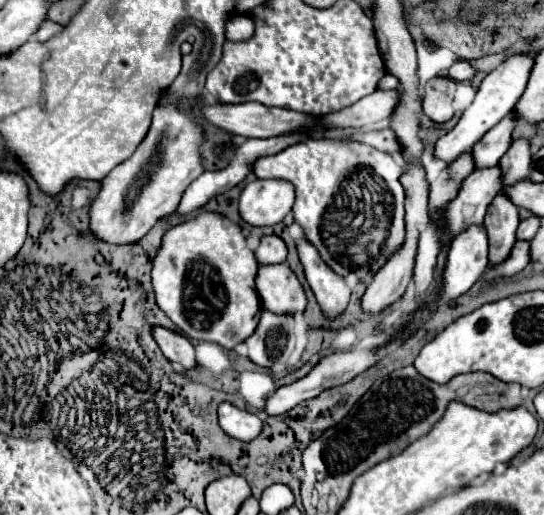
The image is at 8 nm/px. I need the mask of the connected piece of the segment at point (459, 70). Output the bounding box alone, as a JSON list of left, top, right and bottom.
[450,61,476,81]

